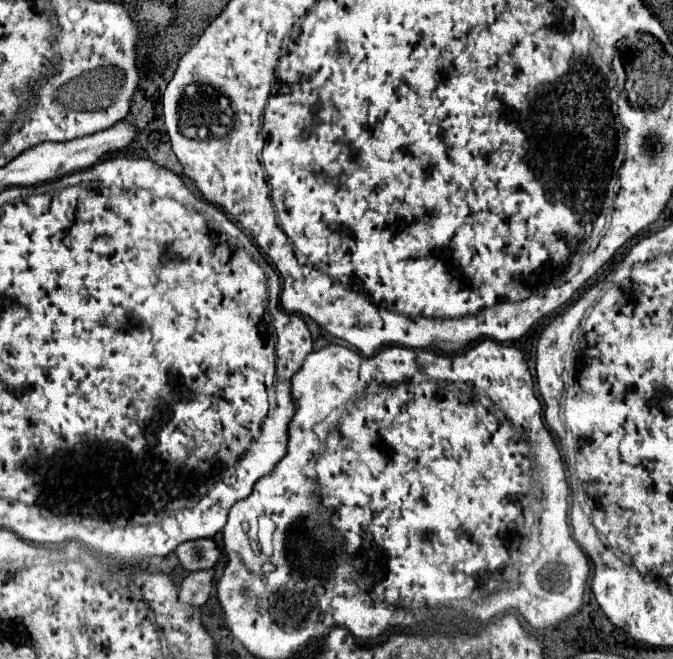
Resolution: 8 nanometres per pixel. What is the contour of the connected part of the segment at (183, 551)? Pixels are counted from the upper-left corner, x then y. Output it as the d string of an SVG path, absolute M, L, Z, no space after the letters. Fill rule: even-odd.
M192 540L184 542L176 548L176 556L182 568L190 572L208 570L212 568L220 558L220 548L214 544L214 540Z

